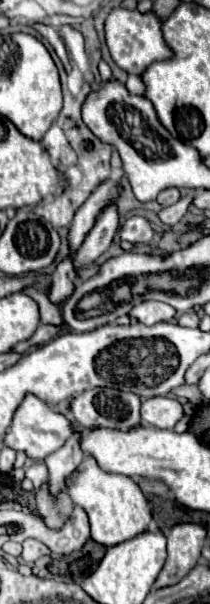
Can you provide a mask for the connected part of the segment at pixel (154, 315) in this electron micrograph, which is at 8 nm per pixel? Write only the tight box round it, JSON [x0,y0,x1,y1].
[130,301,176,325]

